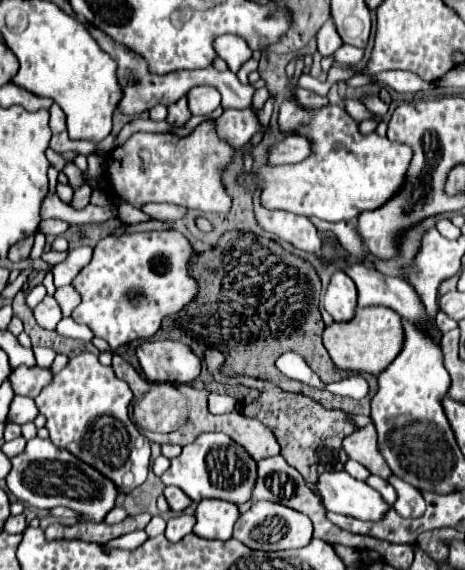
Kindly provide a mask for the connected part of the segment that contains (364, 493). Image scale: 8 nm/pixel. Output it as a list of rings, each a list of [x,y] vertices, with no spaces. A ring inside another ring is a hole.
[[[347,471],[323,473],[317,489],[325,499],[325,509],[341,515],[349,515],[361,521],[381,521],[391,509],[383,497],[367,483],[357,481]]]

